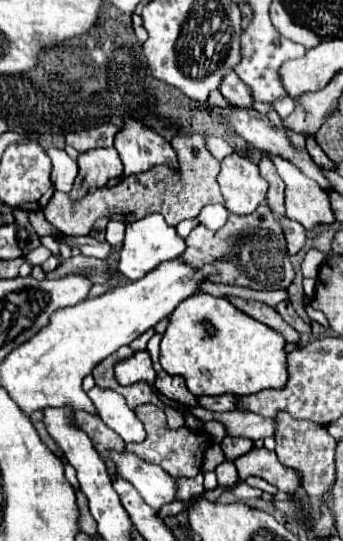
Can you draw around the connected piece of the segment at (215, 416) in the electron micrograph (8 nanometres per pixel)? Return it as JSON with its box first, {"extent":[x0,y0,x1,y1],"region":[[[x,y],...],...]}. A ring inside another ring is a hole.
{"extent":[196,407,274,441],"region":[[[196,407],[196,417],[200,421],[218,421],[222,423],[228,436],[242,437],[256,441],[274,435],[274,421],[264,419],[256,413],[248,411],[226,411],[226,413],[210,413],[202,407]]]}

